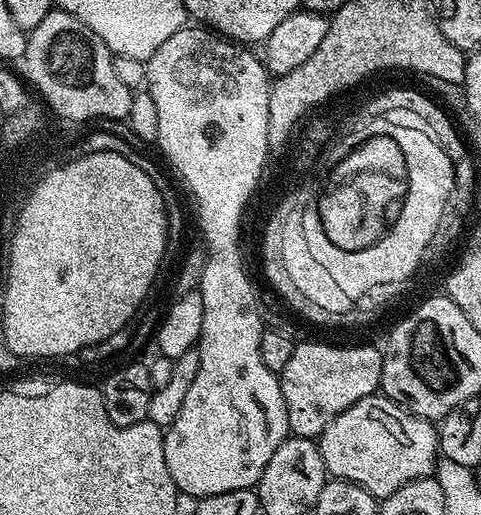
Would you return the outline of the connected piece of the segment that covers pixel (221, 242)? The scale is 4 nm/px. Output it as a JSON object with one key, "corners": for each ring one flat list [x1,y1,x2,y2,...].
{"corners":[[184,27,169,35,161,47,153,56,145,62,147,77,145,82,146,92,153,95,153,103,157,106,157,135,159,136,157,148,167,156,167,161,179,172,181,180,187,184,191,197,195,200,195,217,199,220,199,233,203,236,202,244,206,248,207,262,204,265,204,273,201,275,198,293,201,295,201,303,205,303,205,316,201,319,201,335,199,336,199,366,197,376,189,391,185,395,185,403,181,403,181,412,177,419,166,426,163,435,165,447,165,467,169,467,169,475,173,475,175,488,184,498,198,499,209,495,221,495,221,491,241,491,242,489,255,489,258,486,261,475,273,459,273,451,281,447,281,443,289,436,289,419,285,411,285,399,281,395,279,378,269,367,265,367,265,359,261,359,261,335,265,332,263,317,259,314,259,301,255,298,255,289,251,286,251,277,243,266,243,253,239,250,239,228,243,225,243,212,251,201,251,192,259,185,263,177,263,168,267,165,269,150,267,148,267,136,269,135,269,91,271,90,272,78,269,76,267,66,258,56,250,53,250,48,236,43,206,27]]}

